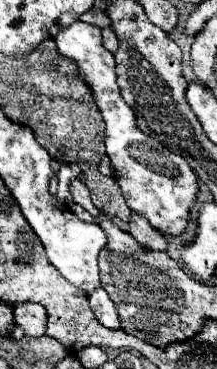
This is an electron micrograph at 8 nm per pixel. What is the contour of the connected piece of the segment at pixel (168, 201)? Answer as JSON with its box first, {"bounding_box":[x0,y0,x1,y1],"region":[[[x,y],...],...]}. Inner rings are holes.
{"bounding_box":[55,20,199,234],"region":[[[77,20],[75,24],[67,26],[59,36],[55,36],[57,50],[77,64],[77,72],[81,80],[93,94],[97,108],[105,120],[105,146],[107,156],[113,164],[113,176],[127,200],[127,206],[145,216],[153,228],[163,234],[181,234],[185,230],[187,212],[199,192],[197,176],[193,174],[191,166],[183,160],[183,156],[173,154],[161,142],[155,142],[151,136],[143,134],[135,122],[133,110],[121,98],[121,90],[117,86],[115,76],[115,58],[103,46],[101,28],[85,24]]]}

